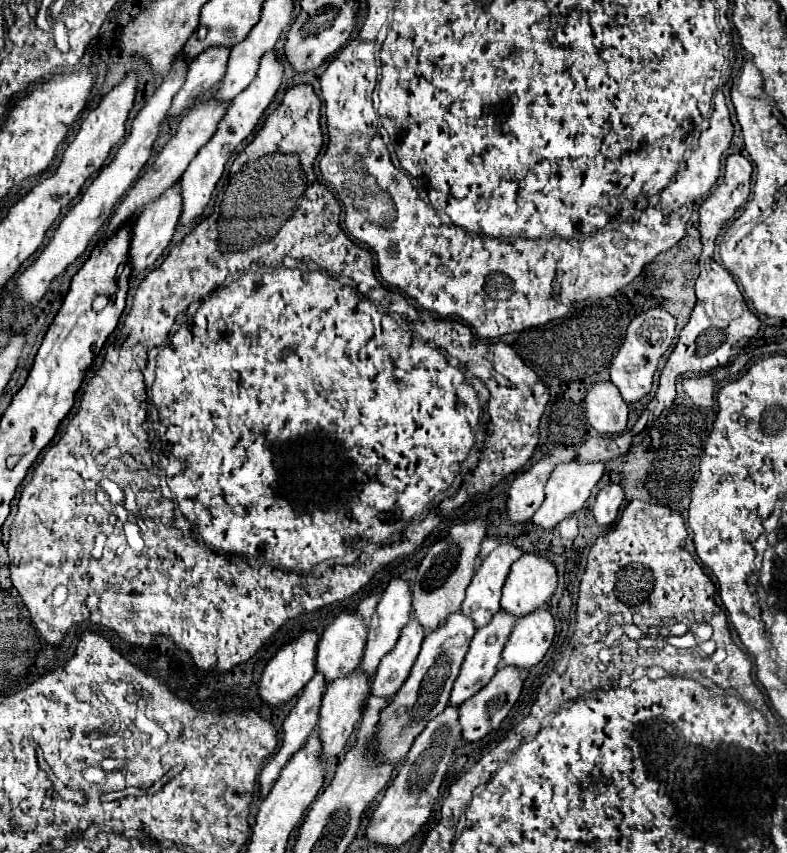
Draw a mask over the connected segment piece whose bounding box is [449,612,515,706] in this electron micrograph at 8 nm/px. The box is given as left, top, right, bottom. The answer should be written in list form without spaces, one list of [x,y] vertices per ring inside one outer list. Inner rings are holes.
[[[497,612],[487,626],[483,626],[481,630],[475,632],[475,636],[473,636],[473,640],[469,644],[469,652],[465,654],[465,660],[461,664],[461,672],[459,672],[459,676],[457,676],[455,684],[453,684],[449,706],[463,704],[467,698],[471,698],[477,690],[481,690],[493,678],[493,674],[497,672],[497,664],[501,660],[501,648],[505,646],[505,640],[509,638],[509,632],[513,630],[513,624],[515,624],[515,620],[509,614]]]

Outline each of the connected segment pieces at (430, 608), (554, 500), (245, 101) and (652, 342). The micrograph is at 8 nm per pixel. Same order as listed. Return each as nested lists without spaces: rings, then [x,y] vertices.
[[[483,520],[457,524],[451,528],[449,536],[433,544],[427,556],[421,560],[413,584],[413,618],[423,626],[425,632],[435,632],[441,624],[445,624],[445,620],[453,612],[459,612],[461,602],[465,598],[465,588],[469,586],[475,574],[475,562],[483,538],[485,538]]]
[[[567,462],[567,464],[559,464],[553,472],[549,482],[545,484],[545,500],[541,504],[541,508],[533,514],[531,522],[535,524],[535,528],[541,530],[549,530],[555,528],[559,522],[563,522],[567,516],[579,512],[583,508],[583,504],[587,502],[587,498],[591,496],[593,486],[599,482],[599,478],[603,476],[605,464],[603,462],[593,462],[593,464],[579,464],[579,462]]]
[[[271,50],[261,58],[261,66],[259,72],[255,76],[255,80],[247,86],[247,90],[243,90],[237,98],[231,100],[225,116],[221,118],[217,132],[213,134],[213,138],[197,152],[197,156],[191,160],[189,168],[183,172],[179,186],[181,186],[181,198],[183,198],[183,210],[179,216],[179,224],[181,226],[191,226],[195,222],[195,218],[199,218],[207,206],[207,202],[211,200],[211,194],[223,174],[225,162],[229,160],[229,156],[233,154],[233,150],[253,132],[255,124],[259,122],[261,114],[265,112],[265,108],[271,104],[279,84],[281,84],[281,76],[283,76],[283,66],[279,64],[277,54]]]
[[[663,308],[645,310],[631,320],[625,340],[623,340],[617,356],[611,360],[611,368],[609,368],[611,382],[619,388],[621,396],[627,404],[637,402],[645,394],[651,392],[651,382],[653,382],[653,374],[659,364],[659,358],[669,348],[673,336],[675,336],[675,318],[669,312],[665,312]]]

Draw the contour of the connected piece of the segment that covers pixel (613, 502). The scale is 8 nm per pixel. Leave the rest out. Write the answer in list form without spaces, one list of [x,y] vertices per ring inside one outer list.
[[[609,484],[605,486],[599,494],[597,494],[597,500],[593,504],[593,516],[595,516],[595,522],[599,526],[609,526],[615,522],[617,514],[619,514],[619,506],[623,502],[623,490],[621,486],[617,484]]]

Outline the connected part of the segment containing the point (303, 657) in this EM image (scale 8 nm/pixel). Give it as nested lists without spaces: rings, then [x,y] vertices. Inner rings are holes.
[[[313,630],[303,632],[297,640],[293,640],[291,644],[287,644],[285,648],[281,648],[265,666],[261,682],[259,682],[259,698],[269,704],[269,706],[281,706],[285,702],[289,702],[291,698],[295,698],[303,686],[315,676],[315,652],[317,652],[317,640],[319,636]]]

